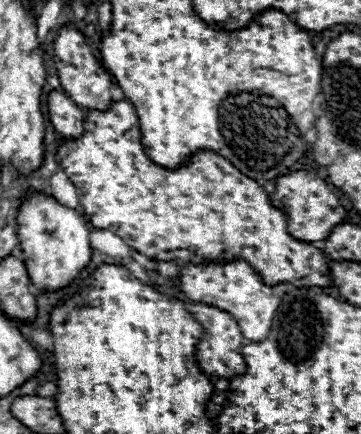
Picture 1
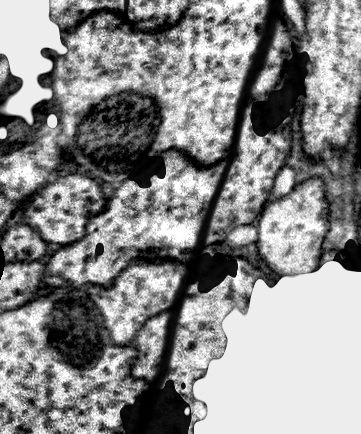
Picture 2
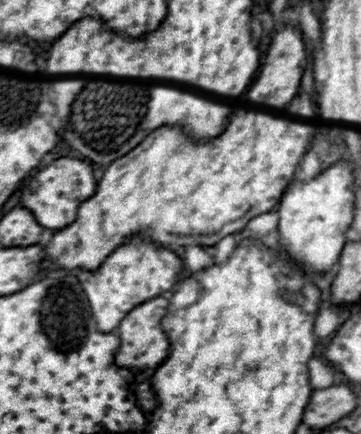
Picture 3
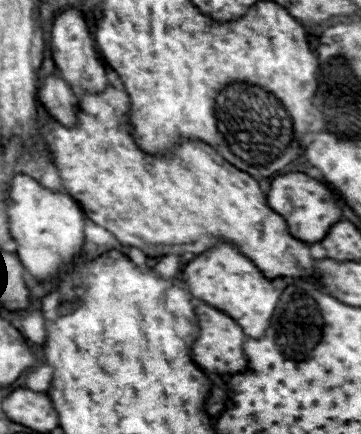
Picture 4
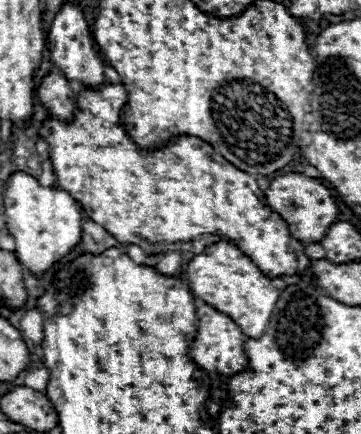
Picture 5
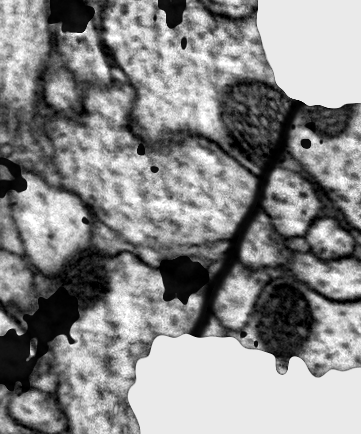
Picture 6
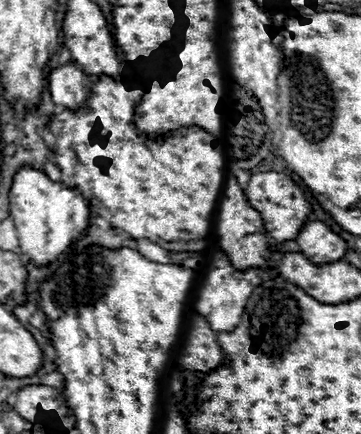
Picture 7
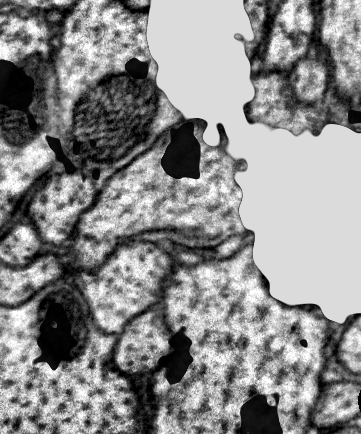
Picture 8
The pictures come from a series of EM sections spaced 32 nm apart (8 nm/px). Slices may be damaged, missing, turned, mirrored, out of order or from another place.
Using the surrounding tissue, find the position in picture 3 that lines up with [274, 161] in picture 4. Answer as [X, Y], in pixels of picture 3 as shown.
[90, 146]

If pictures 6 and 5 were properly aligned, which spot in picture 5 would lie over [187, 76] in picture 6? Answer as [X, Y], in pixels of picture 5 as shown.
[176, 72]

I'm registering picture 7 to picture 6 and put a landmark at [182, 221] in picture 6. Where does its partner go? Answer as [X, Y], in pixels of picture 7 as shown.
[185, 217]

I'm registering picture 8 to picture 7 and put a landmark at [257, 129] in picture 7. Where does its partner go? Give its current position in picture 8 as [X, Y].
[81, 132]

